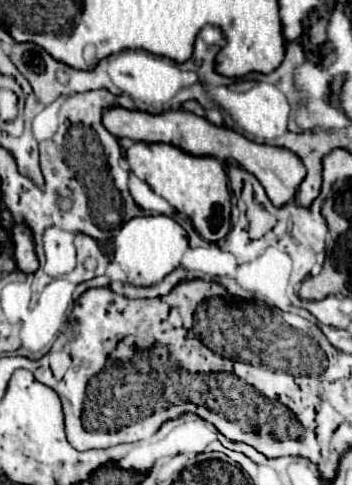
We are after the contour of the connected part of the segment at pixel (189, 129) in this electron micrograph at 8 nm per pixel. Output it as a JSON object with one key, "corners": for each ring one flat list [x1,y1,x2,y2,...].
{"corners":[[113,107,103,115,103,125,115,137,129,137,131,141,143,141,143,143,169,143,191,155,217,157,221,161,235,161,239,167,253,173,261,181,261,185,265,187,275,207,283,207,285,203,295,199,295,193,307,173,299,157,295,157,295,153,283,147,253,143,241,133,225,125,213,125,205,117,197,117,195,113,189,113,185,109,179,109,179,111,173,109,161,115,151,115,143,111,129,111,123,107]]}

